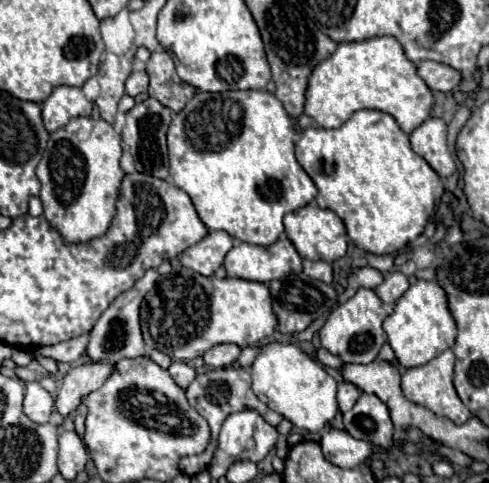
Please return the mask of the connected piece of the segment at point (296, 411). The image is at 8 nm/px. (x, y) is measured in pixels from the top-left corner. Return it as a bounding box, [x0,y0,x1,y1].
[252,343,336,433]

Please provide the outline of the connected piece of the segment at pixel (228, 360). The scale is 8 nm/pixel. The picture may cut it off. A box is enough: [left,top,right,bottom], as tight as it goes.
[204,345,240,367]

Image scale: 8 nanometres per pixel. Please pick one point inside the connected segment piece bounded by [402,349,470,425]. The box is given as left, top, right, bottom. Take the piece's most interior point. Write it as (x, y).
(430, 385)

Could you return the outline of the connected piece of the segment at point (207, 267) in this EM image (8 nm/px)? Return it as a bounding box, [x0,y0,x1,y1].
[180,231,232,275]

